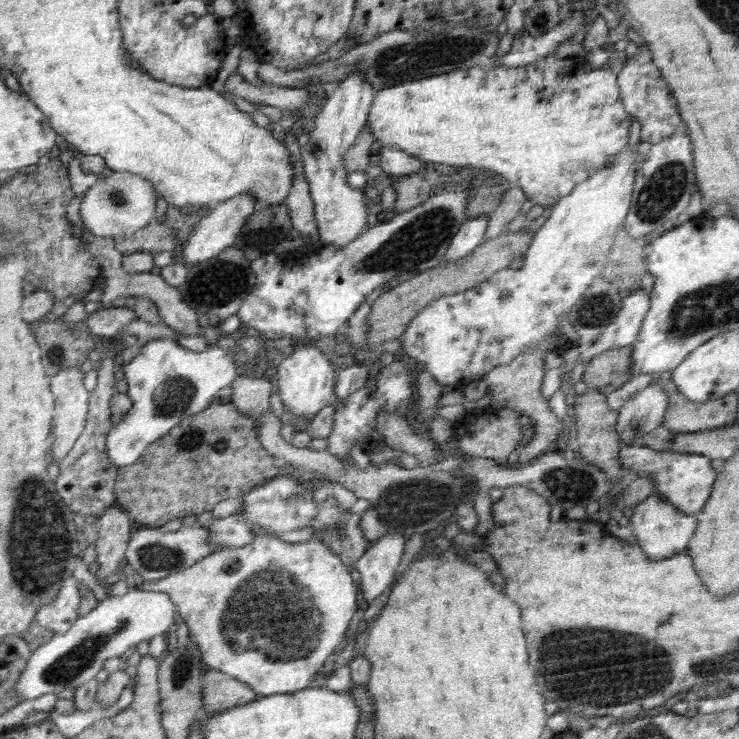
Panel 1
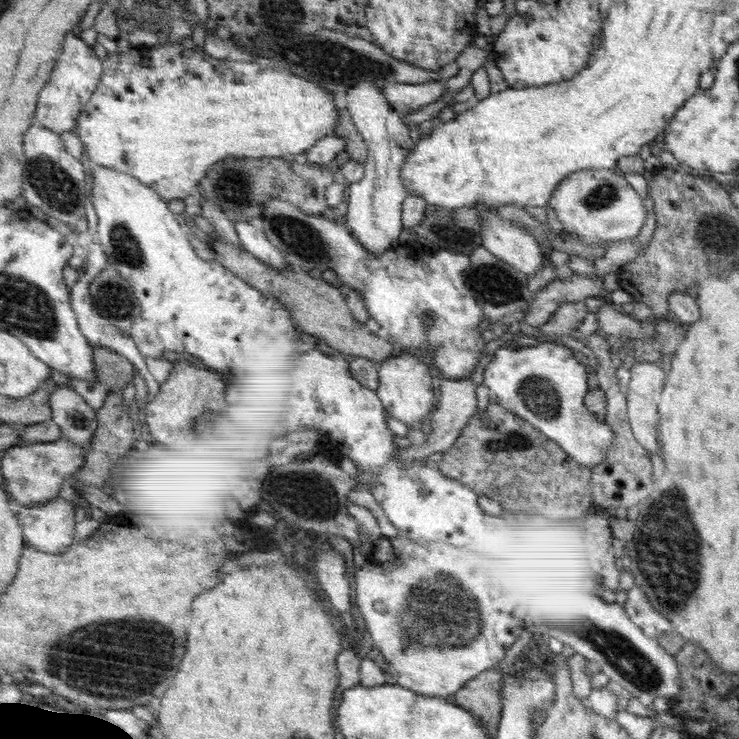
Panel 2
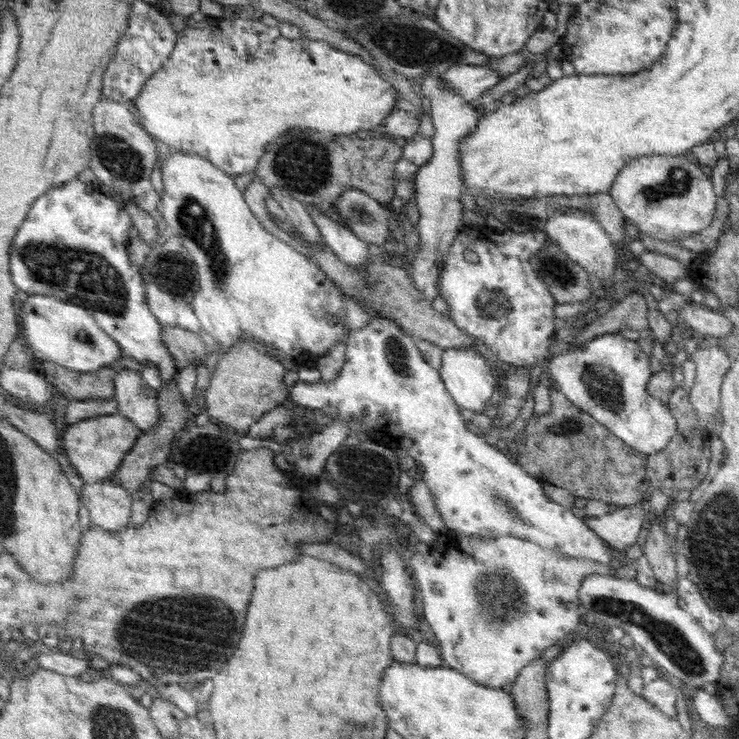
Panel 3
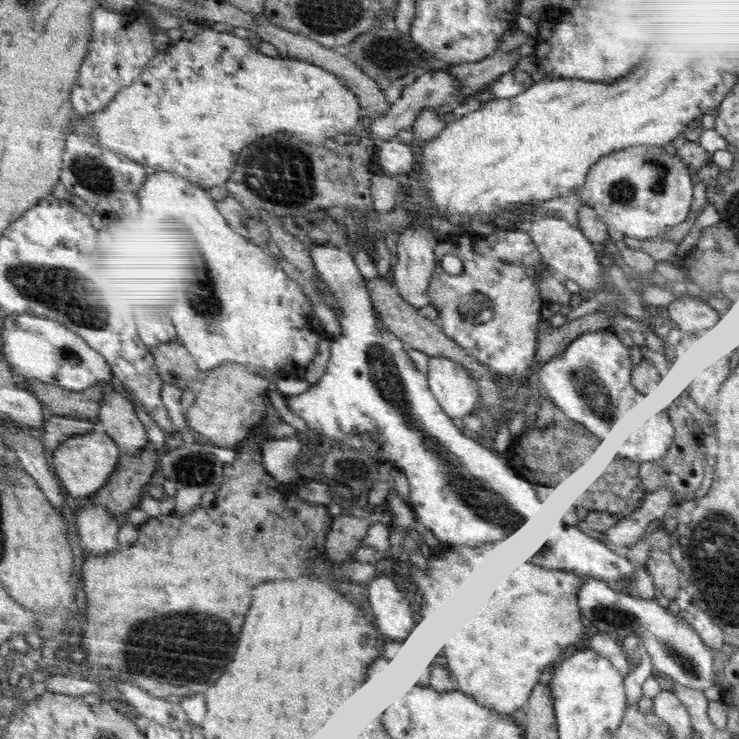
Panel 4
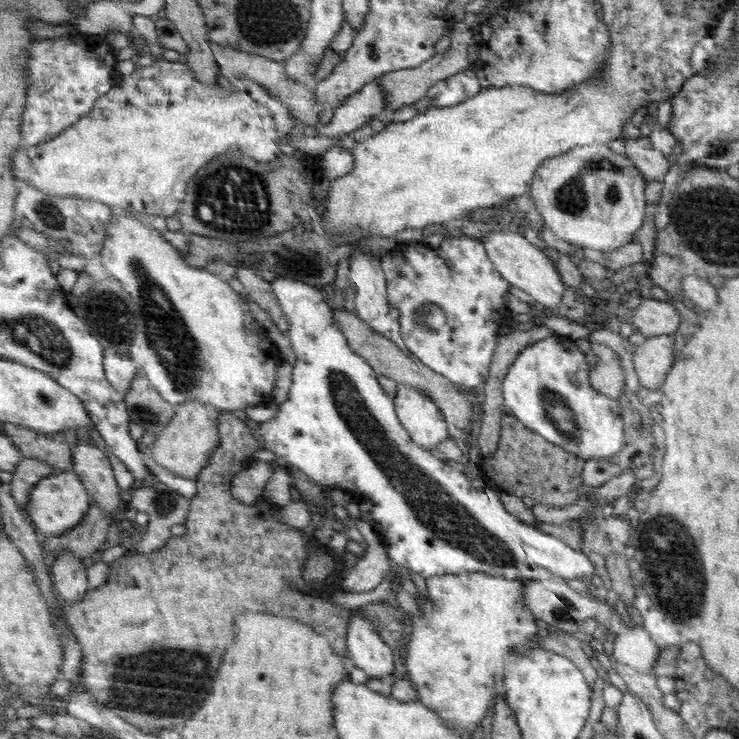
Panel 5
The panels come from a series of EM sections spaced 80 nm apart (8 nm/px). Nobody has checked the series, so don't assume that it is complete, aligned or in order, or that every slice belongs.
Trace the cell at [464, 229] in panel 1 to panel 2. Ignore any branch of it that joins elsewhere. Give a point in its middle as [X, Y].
[253, 241]

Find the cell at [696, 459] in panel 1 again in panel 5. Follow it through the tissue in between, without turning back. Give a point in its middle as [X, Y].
[59, 504]

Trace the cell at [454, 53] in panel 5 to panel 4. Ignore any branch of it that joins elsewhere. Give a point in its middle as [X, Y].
[472, 77]

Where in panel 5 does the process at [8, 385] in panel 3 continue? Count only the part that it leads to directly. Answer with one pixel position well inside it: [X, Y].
[0, 450]

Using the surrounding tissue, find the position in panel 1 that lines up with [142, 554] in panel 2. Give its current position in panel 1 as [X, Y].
[567, 561]

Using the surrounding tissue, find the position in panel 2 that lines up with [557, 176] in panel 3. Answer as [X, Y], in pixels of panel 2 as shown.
[489, 190]

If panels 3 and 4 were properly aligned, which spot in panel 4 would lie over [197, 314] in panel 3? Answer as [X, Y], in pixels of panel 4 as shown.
[178, 326]

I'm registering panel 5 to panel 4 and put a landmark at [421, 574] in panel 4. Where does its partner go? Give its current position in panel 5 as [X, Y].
[396, 602]

